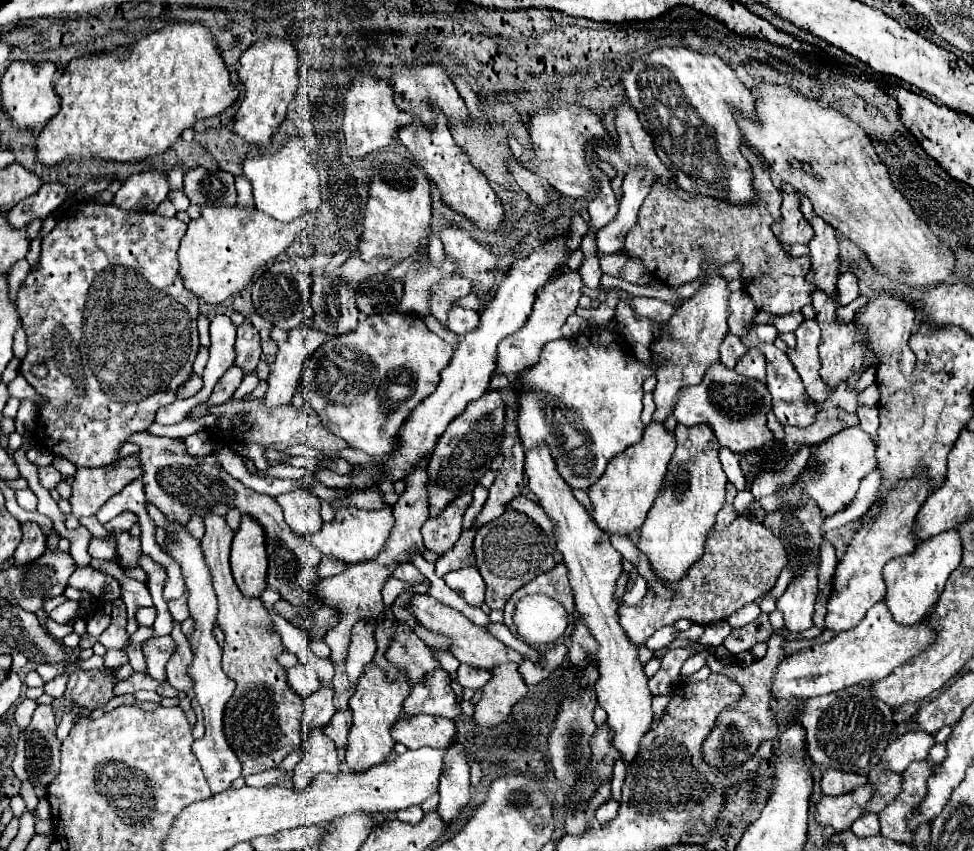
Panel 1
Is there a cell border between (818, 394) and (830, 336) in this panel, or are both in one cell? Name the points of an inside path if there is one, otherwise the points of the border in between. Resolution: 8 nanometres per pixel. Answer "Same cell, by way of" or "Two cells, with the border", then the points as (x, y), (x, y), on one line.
Two cells, with the border (814, 319), (821, 329), (818, 345), (821, 361), (819, 376), (821, 376), (822, 383), (826, 384), (828, 390)

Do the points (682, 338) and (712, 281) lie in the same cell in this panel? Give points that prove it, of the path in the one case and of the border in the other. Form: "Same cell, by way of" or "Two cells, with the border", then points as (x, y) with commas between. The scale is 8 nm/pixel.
Same cell, by way of (701, 312), (716, 289)

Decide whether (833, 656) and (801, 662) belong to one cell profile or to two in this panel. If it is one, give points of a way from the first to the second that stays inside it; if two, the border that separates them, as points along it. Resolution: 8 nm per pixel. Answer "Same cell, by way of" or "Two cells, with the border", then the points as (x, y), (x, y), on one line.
Same cell, by way of (817, 666)

